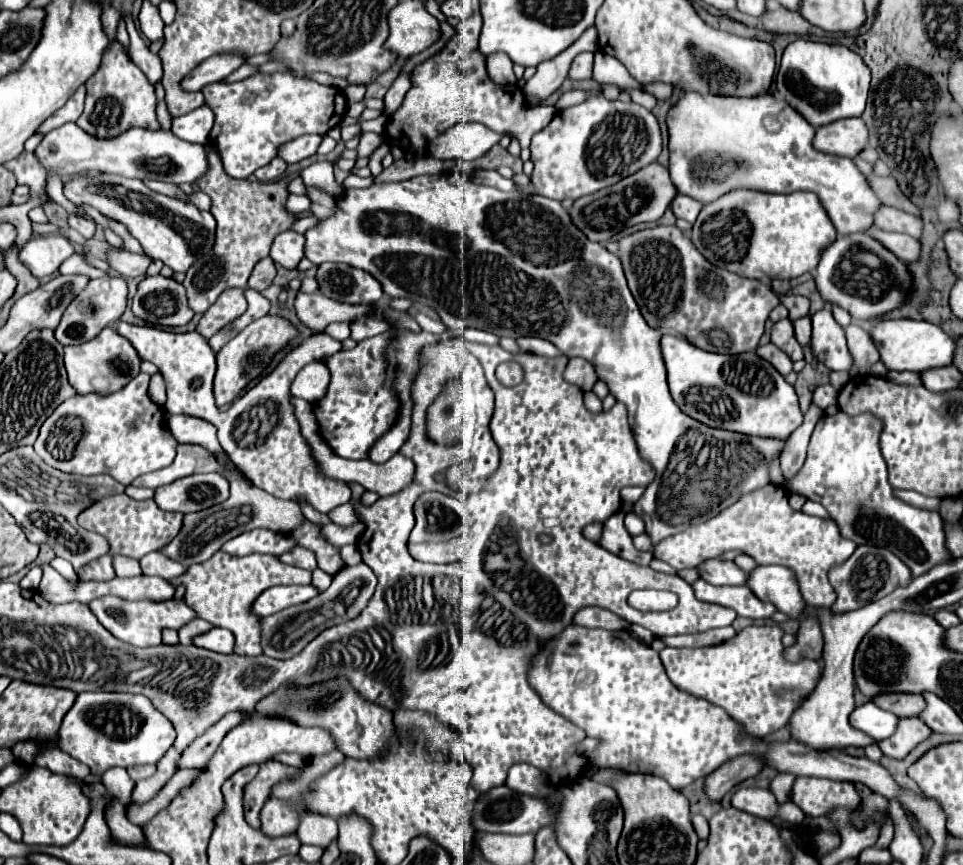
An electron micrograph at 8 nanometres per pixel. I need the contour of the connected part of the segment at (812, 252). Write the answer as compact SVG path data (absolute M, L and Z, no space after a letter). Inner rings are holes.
M734 189L704 205L694 227L702 227L702 235L692 235L692 243L712 265L752 279L794 279L814 271L822 249L836 239L836 227L830 223L818 195L806 191L774 195L752 189Z

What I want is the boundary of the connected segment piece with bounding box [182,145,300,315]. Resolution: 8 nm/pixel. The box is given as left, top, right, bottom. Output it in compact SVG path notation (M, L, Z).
M204 145L208 159L210 159L210 171L198 179L196 187L206 193L212 199L212 215L218 223L216 227L216 245L214 245L214 257L212 261L204 261L196 267L192 267L186 273L184 287L188 295L190 307L202 315L224 289L230 287L246 287L246 281L254 269L254 265L268 257L272 239L290 229L298 217L286 209L288 201L288 183L298 177L300 173L290 173L274 183L260 183L260 181L248 181L248 179L234 179L222 169L220 155L210 147Z

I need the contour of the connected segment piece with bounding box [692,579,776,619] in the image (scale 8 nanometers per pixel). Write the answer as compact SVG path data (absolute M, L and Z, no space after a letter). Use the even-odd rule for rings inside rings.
M704 579L694 581L692 587L696 593L696 599L734 609L740 617L766 619L776 611L770 603L760 601L748 587L714 587Z

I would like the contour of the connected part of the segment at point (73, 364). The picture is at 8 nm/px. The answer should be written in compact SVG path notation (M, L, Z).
M104 327L94 341L64 347L64 367L68 371L70 385L78 393L108 395L122 389L132 377L140 373L140 359L132 343L126 343L126 339L122 339L122 335L118 335L112 327Z

